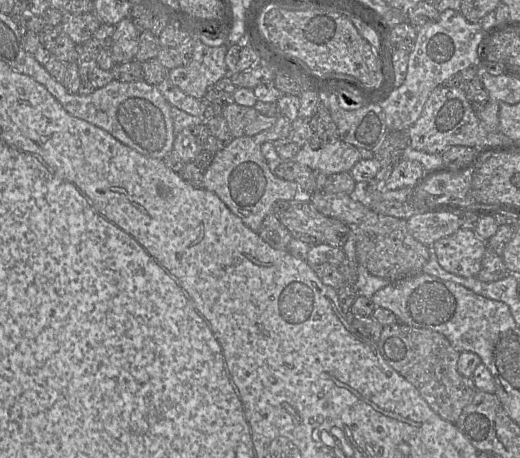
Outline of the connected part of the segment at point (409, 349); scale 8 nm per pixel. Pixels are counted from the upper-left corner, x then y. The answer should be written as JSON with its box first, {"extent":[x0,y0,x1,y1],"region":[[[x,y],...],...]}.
{"extent":[377,322,477,424],"region":[[[396,322],[383,327],[377,345],[386,363],[417,389],[427,405],[442,419],[455,424],[477,389],[471,377],[458,372],[460,353],[450,342],[438,332]]]}

